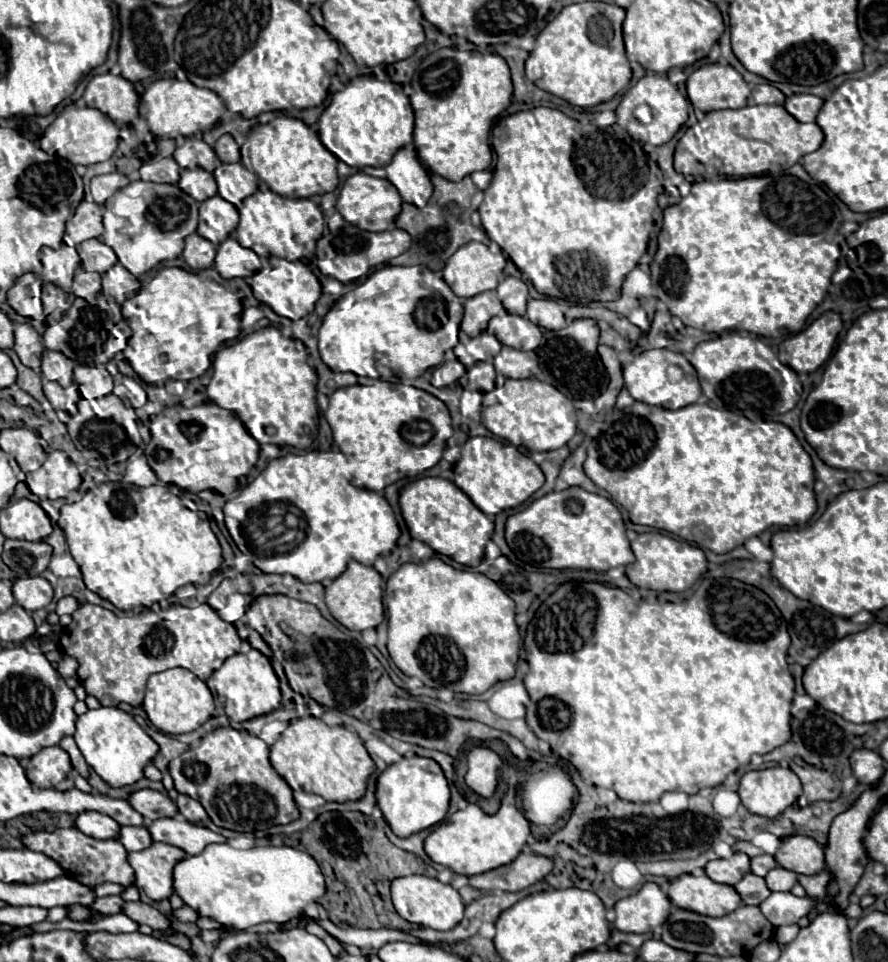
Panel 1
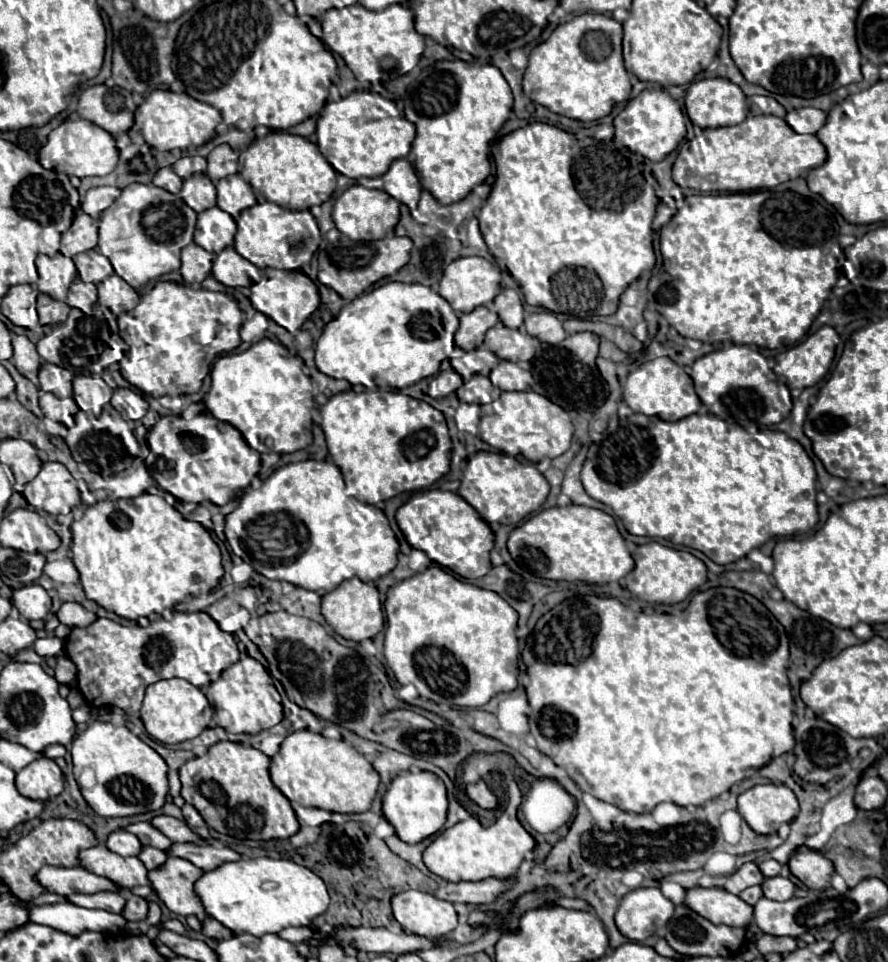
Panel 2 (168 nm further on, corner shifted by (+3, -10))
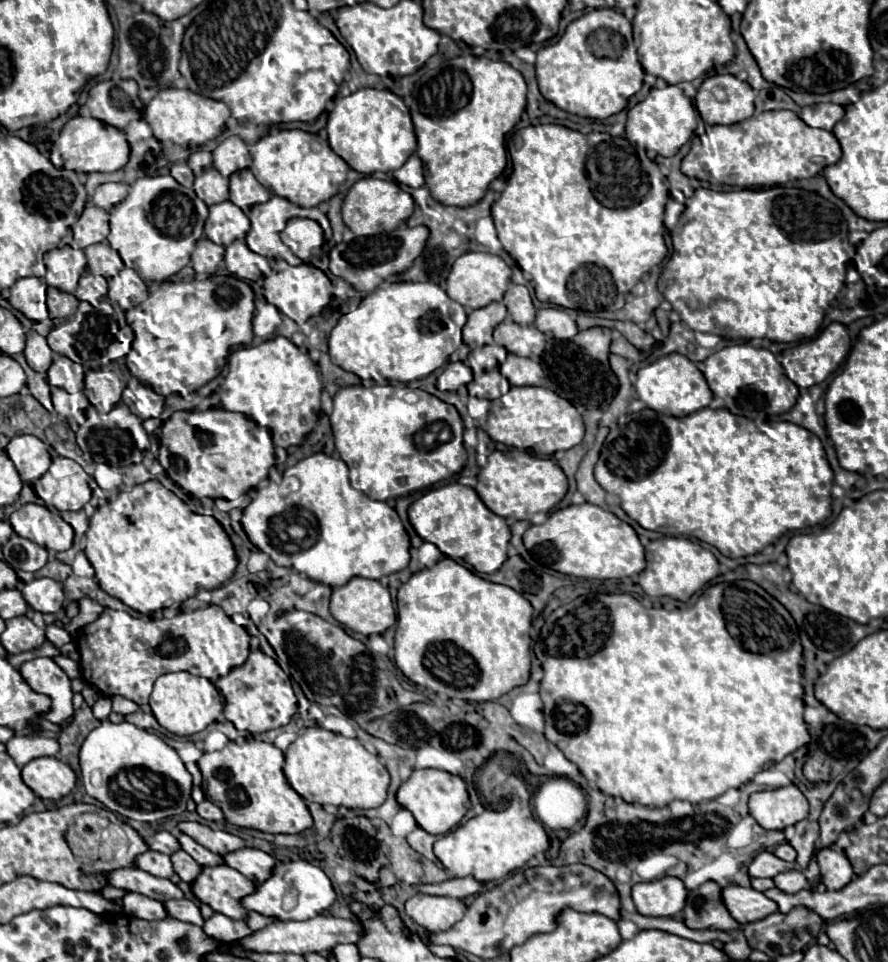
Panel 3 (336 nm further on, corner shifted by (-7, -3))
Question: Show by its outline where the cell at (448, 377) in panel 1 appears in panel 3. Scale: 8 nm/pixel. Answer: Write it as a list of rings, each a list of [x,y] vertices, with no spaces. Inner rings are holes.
[[[458,361],[458,363],[448,363],[444,367],[444,371],[436,381],[436,387],[440,391],[456,391],[460,385],[466,385],[470,381],[472,381],[472,369],[462,361]]]

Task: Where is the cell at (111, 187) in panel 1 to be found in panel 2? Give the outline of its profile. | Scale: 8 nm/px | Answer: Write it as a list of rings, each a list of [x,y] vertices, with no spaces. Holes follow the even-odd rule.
[[[100,186],[100,188],[92,188],[86,192],[86,198],[84,198],[84,204],[82,204],[82,210],[86,214],[90,214],[92,218],[98,218],[102,210],[106,210],[116,198],[118,198],[120,190],[118,188],[112,188],[112,186]]]

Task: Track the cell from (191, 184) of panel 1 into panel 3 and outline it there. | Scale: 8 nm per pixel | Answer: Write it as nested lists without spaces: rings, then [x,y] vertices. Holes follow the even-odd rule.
[[[210,167],[200,177],[196,177],[194,191],[208,207],[222,203],[228,199],[228,179],[222,177],[214,167]]]

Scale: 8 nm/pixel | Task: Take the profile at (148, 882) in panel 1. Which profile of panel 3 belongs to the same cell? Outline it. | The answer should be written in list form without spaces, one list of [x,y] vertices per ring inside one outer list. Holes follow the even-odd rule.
[[[228,865],[202,867],[200,875],[190,883],[194,897],[232,919],[244,919],[246,911],[240,907],[240,895],[252,891],[252,881]]]

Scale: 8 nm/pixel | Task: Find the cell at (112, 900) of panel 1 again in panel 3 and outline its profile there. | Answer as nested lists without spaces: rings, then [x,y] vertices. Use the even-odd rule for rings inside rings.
[[[170,899],[170,901],[164,901],[164,907],[166,907],[166,913],[174,919],[194,923],[194,925],[200,925],[200,927],[204,925],[198,905],[190,899]]]

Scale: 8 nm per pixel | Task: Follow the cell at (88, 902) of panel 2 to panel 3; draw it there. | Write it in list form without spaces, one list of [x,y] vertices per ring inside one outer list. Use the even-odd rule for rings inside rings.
[[[126,893],[122,897],[122,909],[126,915],[138,917],[138,919],[146,919],[146,921],[154,921],[154,919],[164,919],[166,911],[164,905],[156,899],[150,899],[146,895],[140,893]]]

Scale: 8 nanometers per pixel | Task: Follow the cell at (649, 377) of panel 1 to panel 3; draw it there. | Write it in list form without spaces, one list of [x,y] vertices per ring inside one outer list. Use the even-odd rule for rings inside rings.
[[[670,353],[654,363],[650,363],[648,367],[642,367],[638,371],[638,379],[634,383],[636,395],[638,399],[658,411],[658,413],[666,413],[666,415],[674,415],[674,417],[684,417],[690,415],[698,409],[704,409],[710,405],[712,401],[712,391],[702,375],[702,371],[684,355],[680,353]]]

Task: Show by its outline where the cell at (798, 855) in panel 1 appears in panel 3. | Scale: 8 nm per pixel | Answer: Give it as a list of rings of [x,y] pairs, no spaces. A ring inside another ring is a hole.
[[[824,847],[816,851],[816,861],[820,867],[820,881],[826,885],[826,889],[840,889],[850,883],[854,873],[844,853]]]

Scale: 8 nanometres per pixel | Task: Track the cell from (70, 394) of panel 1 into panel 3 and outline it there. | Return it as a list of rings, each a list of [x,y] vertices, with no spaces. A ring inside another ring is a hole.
[[[84,389],[76,391],[76,393],[68,393],[68,405],[70,405],[70,415],[68,418],[74,419],[79,425],[86,421],[86,410],[90,405],[87,397],[85,396]]]

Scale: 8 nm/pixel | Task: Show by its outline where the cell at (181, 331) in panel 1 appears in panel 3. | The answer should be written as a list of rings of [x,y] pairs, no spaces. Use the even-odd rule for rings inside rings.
[[[212,279],[192,283],[164,281],[142,305],[126,311],[126,321],[130,321],[135,337],[132,351],[121,359],[125,359],[130,373],[138,377],[140,383],[150,385],[160,395],[188,395],[220,373],[232,347],[252,343],[252,289],[244,283],[244,297],[228,309],[220,309],[214,291],[216,283],[212,283]]]

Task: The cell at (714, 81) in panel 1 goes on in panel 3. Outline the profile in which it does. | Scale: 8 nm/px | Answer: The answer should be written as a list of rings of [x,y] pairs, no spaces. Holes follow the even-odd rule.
[[[734,75],[706,77],[696,95],[696,109],[704,123],[734,125],[754,113],[756,91]]]

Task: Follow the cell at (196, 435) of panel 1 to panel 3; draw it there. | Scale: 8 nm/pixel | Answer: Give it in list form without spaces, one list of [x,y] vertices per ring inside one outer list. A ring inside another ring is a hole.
[[[216,407],[208,411],[176,411],[160,431],[160,465],[176,485],[198,499],[238,499],[266,479],[268,469],[274,465],[270,433],[240,413]]]

